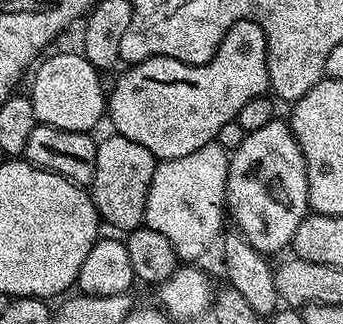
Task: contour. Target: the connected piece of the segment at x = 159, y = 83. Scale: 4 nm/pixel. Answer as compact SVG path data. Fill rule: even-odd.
M251 19L231 25L209 63L197 67L172 57L156 57L127 66L125 70L122 76L117 76L114 88L108 95L108 123L110 119L114 126L111 128L117 134L128 137L128 141L136 141L136 145L144 145L144 149L148 149L148 153L152 153L158 161L188 157L188 153L196 153L196 149L215 142L220 129L235 122L240 109L244 109L248 101L265 96L270 91L264 29L260 29L260 25Z

